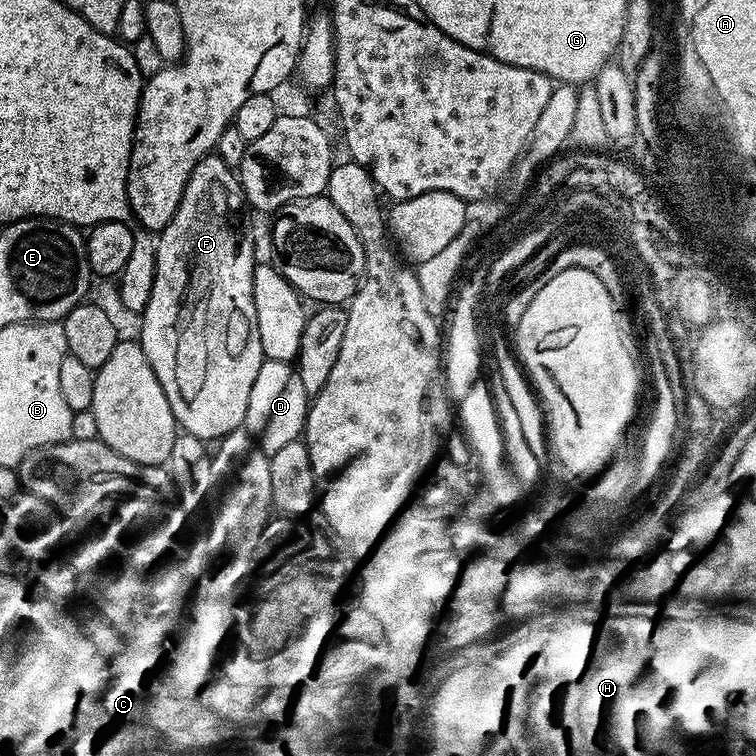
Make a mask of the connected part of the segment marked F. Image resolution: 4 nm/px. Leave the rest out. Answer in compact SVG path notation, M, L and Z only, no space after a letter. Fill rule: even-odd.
M209 154L202 157L194 166L190 178L186 182L186 190L178 202L178 210L174 218L165 228L161 228L156 240L156 273L154 274L153 288L150 290L149 301L146 302L140 320L140 336L138 342L166 394L166 402L170 402L170 410L174 414L177 425L185 433L196 435L205 442L219 442L226 434L241 427L246 418L246 406L250 402L250 390L254 386L254 378L258 378L258 370L265 362L262 350L262 338L258 338L258 310L254 310L254 270L258 263L256 248L244 229L244 187L240 184L240 177L234 171L233 165L223 160L219 154Z

